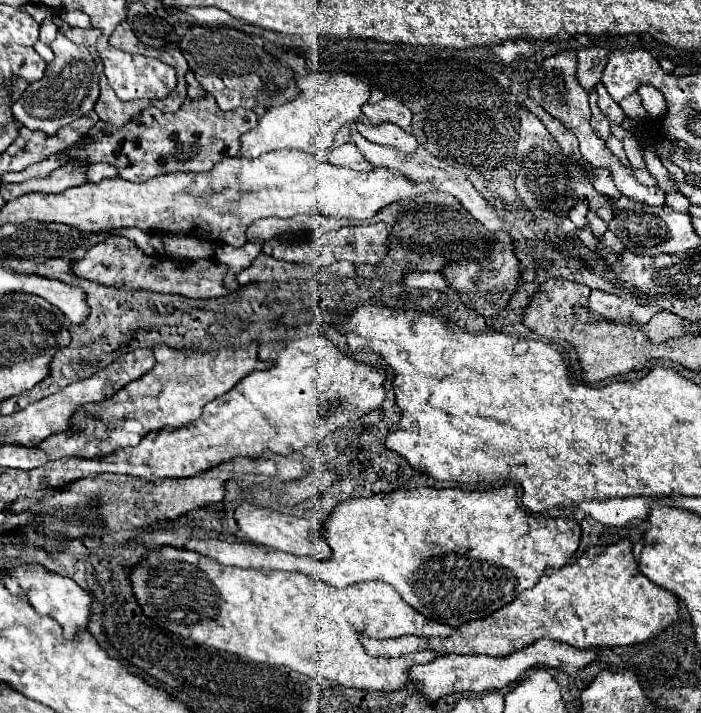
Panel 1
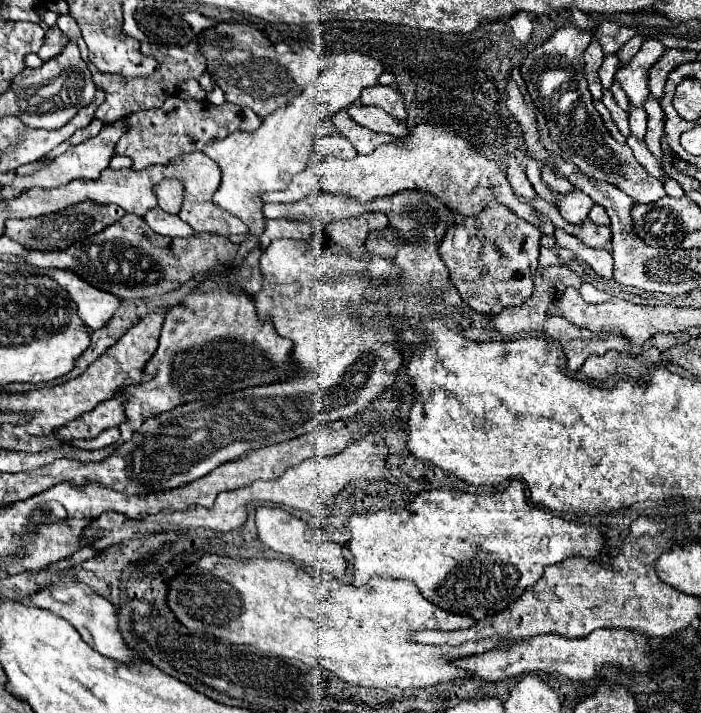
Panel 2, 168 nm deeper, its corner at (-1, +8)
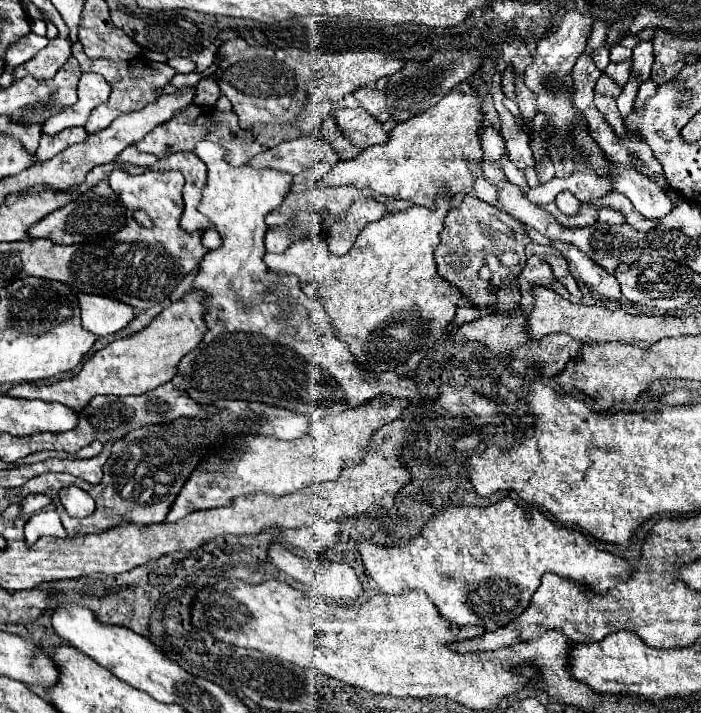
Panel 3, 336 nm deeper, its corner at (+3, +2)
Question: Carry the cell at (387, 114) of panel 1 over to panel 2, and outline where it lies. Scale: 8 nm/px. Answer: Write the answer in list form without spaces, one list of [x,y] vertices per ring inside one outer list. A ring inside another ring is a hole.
[[[367,86],[363,88],[361,94],[361,104],[363,106],[379,106],[385,112],[391,112],[397,120],[405,120],[407,112],[405,112],[405,104],[403,104],[403,96],[399,94],[399,90],[395,90],[393,86]]]

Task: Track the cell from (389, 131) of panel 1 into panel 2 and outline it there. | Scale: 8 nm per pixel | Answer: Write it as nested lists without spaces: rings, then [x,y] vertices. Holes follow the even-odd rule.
[[[349,106],[347,114],[361,126],[373,130],[373,132],[383,132],[383,134],[391,134],[395,138],[403,138],[407,134],[405,124],[401,124],[399,120],[395,120],[393,116],[389,116],[387,112],[383,112],[381,108],[369,108],[369,106]]]

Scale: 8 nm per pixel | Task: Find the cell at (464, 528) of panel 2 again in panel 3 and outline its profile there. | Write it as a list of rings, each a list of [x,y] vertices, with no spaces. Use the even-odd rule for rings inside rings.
[[[505,496],[501,502],[487,508],[475,508],[467,504],[447,506],[443,512],[435,514],[405,546],[389,548],[377,546],[373,542],[359,542],[357,550],[361,554],[367,578],[375,582],[379,592],[399,594],[407,590],[423,590],[429,594],[429,600],[437,606],[439,614],[449,622],[479,624],[485,630],[497,630],[499,626],[515,620],[527,608],[545,572],[553,572],[573,582],[585,584],[599,594],[609,592],[615,584],[631,574],[631,566],[623,558],[595,548],[575,528],[557,526],[537,508],[519,506],[511,496]]]

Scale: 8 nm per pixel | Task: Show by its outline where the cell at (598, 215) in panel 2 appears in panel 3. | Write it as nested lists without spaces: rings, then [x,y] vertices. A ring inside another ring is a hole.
[[[609,208],[599,210],[599,218],[597,220],[603,222],[603,224],[623,224],[625,222],[621,212],[615,212],[615,210],[609,210]]]

